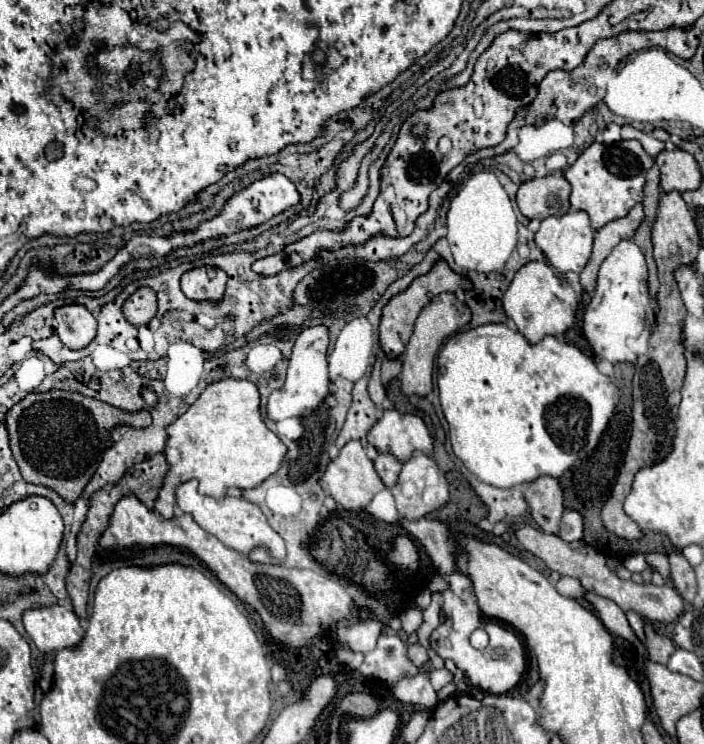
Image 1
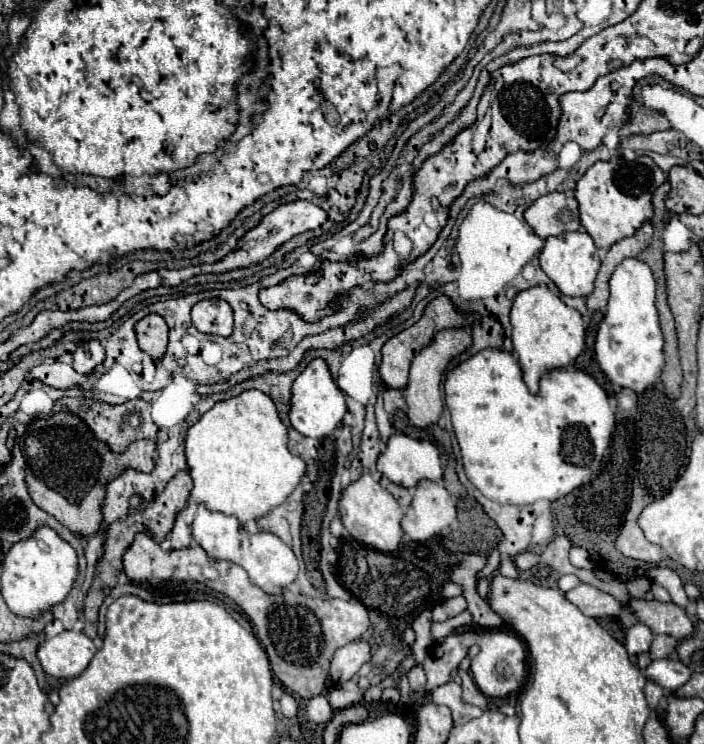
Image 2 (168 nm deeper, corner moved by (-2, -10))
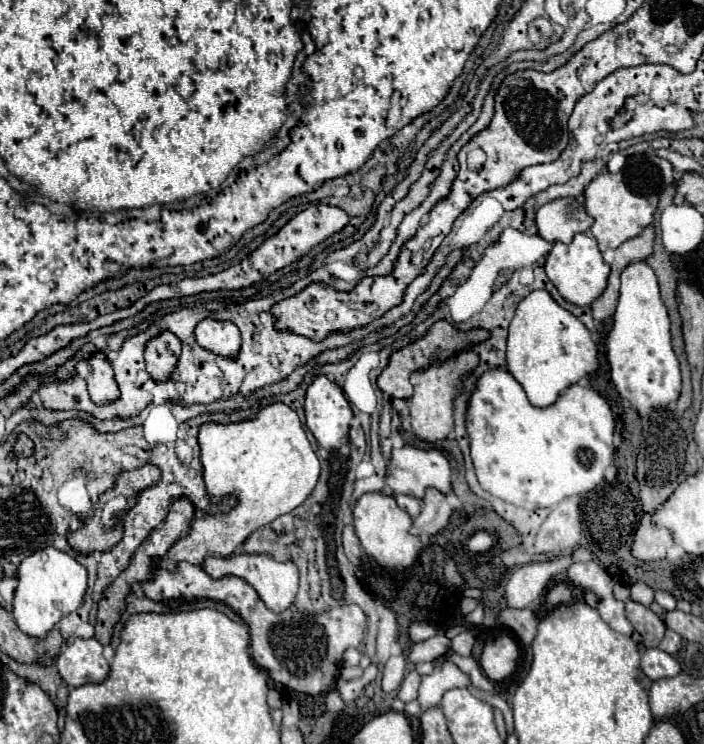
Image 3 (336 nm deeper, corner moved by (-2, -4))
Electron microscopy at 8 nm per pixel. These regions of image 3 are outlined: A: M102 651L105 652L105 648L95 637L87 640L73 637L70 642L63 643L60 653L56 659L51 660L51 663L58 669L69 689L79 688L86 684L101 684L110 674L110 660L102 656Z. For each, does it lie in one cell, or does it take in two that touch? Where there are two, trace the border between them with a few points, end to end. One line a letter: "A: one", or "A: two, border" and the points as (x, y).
A: one

